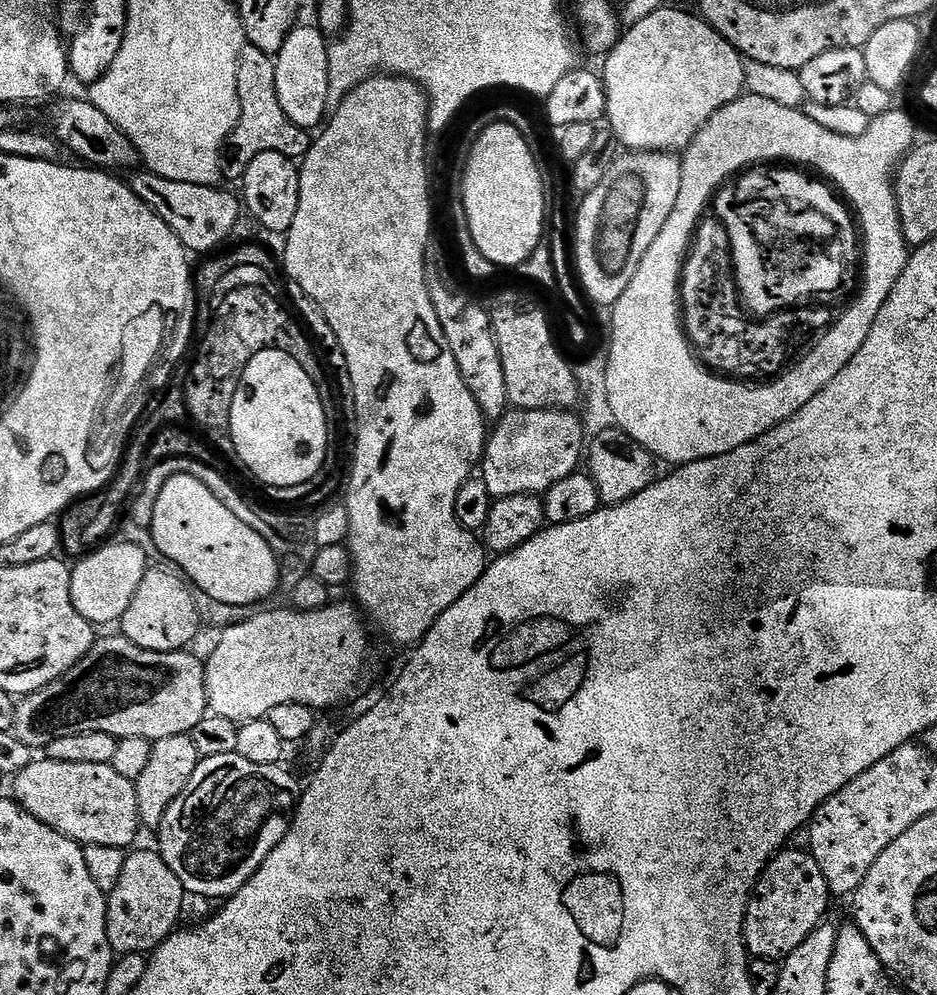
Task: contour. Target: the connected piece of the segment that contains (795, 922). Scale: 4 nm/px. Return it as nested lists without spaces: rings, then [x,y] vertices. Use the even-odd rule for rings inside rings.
[[[781,850],[768,861],[752,889],[744,910],[743,940],[749,957],[783,961],[815,928],[825,923],[830,893],[826,878],[811,851]]]

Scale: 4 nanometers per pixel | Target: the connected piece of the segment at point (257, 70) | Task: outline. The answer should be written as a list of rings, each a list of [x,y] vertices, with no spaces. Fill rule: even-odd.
[[[245,43],[242,54],[238,54],[238,100],[240,117],[222,153],[222,176],[225,181],[239,181],[250,162],[266,151],[288,156],[293,162],[303,161],[312,146],[313,137],[305,129],[294,126],[294,122],[286,118],[282,106],[278,106],[275,59],[249,43]]]

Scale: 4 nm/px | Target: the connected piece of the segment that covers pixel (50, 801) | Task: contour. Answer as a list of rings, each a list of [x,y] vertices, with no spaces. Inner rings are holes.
[[[36,758],[16,773],[14,783],[14,799],[25,812],[81,846],[97,844],[128,850],[142,832],[135,783],[112,764],[73,764],[71,760]]]

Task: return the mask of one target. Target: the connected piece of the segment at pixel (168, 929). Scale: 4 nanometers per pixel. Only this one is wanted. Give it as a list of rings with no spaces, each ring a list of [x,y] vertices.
[[[159,851],[128,852],[126,866],[113,886],[108,902],[108,945],[113,953],[145,952],[151,953],[160,943],[168,939],[173,931],[172,923],[186,901],[184,888],[178,878],[166,866]]]

